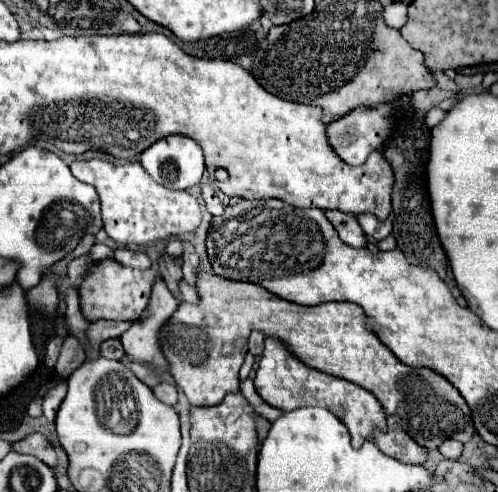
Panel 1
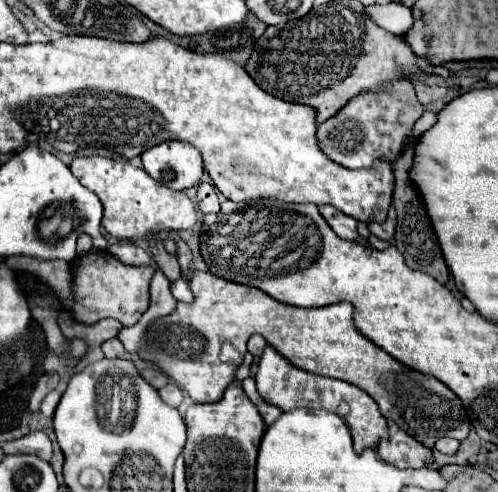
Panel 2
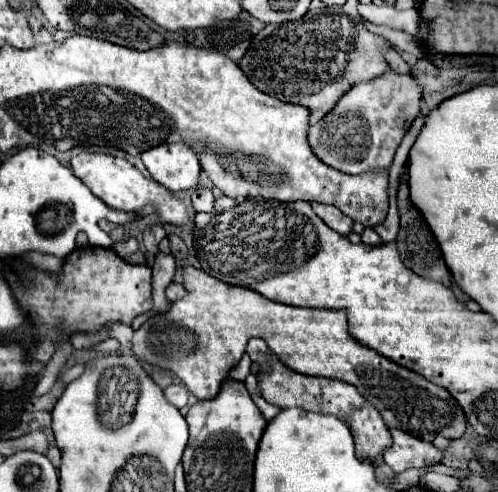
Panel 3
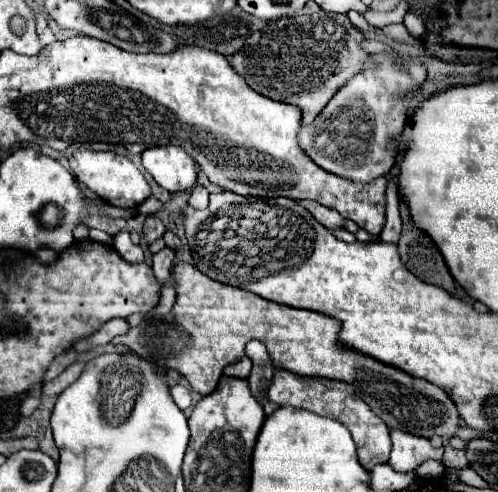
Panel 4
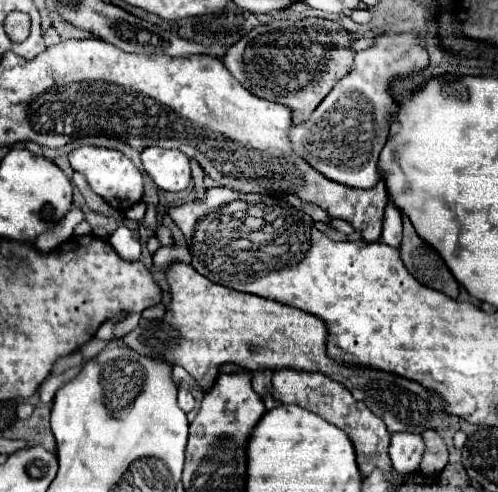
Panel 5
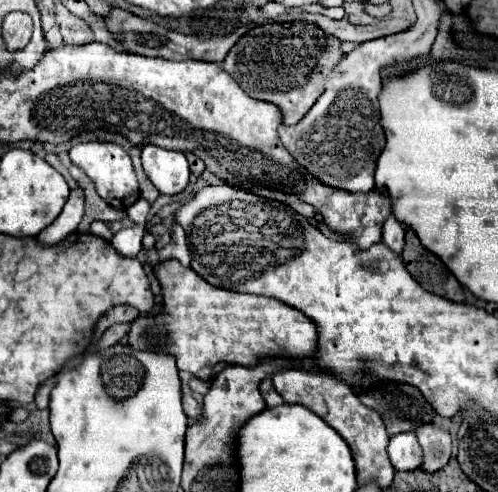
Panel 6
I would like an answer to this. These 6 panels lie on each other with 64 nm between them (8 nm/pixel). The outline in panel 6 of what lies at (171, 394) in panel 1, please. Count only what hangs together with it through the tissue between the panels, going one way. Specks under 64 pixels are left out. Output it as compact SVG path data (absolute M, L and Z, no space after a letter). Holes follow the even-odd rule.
M184 394L182 404L184 404L184 412L186 412L188 418L194 418L194 420L202 418L202 406L190 394Z

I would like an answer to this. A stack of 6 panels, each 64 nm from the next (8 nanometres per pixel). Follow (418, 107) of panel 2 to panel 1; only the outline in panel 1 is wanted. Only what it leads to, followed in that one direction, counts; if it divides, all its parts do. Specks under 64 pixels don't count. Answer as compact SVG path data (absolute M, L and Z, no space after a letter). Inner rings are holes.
M394 98L392 102L384 102L378 104L376 108L368 108L368 106L360 106L350 110L348 114L344 114L342 118L326 124L326 136L328 136L328 144L332 146L332 150L338 154L340 160L344 160L350 166L362 166L366 162L366 158L378 150L382 152L384 144L390 140L392 130L396 126L396 118L398 112L402 110L402 106L406 106L408 98Z

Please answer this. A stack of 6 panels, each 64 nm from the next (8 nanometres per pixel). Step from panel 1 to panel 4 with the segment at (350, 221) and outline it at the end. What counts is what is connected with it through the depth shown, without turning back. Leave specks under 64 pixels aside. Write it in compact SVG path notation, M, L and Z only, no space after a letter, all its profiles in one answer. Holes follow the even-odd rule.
M298 200L298 204L304 206L304 208L310 208L310 214L312 214L322 226L326 226L326 228L342 228L344 218L342 218L336 210L330 210L330 208L322 206L322 204L318 204L318 202L312 202L312 200Z

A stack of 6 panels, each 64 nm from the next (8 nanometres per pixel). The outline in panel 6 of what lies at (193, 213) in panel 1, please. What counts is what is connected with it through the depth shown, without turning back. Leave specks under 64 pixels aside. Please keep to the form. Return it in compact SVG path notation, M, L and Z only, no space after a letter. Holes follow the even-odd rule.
M100 140L86 142L86 144L76 144L76 146L70 148L70 160L76 166L80 166L94 180L98 196L106 204L110 204L112 208L126 210L128 206L132 206L138 200L140 190L138 190L136 172L132 168L132 160L128 156L128 152L120 144L116 144L116 142L100 142Z

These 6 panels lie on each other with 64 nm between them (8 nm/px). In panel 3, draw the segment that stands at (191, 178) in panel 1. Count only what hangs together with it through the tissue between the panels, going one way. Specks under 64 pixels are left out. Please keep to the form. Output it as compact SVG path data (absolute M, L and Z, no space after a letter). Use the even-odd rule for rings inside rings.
M160 144L142 152L142 162L152 178L170 192L196 188L200 162L186 144Z

